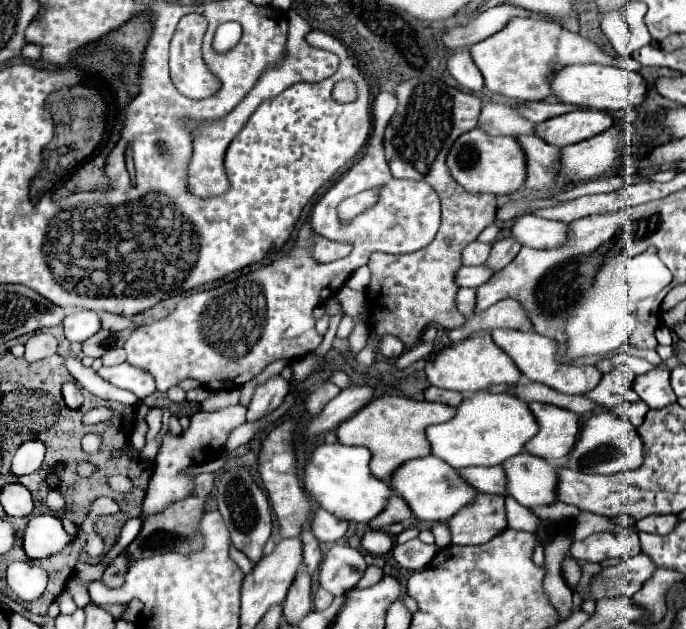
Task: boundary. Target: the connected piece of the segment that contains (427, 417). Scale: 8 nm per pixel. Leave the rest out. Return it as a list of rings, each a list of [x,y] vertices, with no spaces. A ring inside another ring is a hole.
[[[385,395],[373,399],[367,407],[357,411],[353,417],[343,421],[337,427],[337,437],[343,445],[363,445],[369,447],[373,453],[371,459],[371,473],[381,479],[389,481],[393,471],[399,469],[405,461],[427,457],[431,453],[431,445],[425,437],[425,429],[435,423],[445,423],[455,415],[455,409],[441,403],[429,403],[429,401],[417,401],[411,397],[401,395]]]

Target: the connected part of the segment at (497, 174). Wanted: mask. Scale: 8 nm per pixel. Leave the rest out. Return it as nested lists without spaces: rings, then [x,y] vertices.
[[[481,129],[467,131],[453,143],[447,155],[447,167],[451,177],[467,193],[509,195],[509,193],[515,193],[525,181],[525,155],[519,143],[513,137],[483,135]]]

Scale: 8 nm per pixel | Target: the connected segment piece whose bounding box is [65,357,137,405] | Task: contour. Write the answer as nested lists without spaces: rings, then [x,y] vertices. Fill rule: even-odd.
[[[65,357],[65,367],[75,377],[75,381],[83,389],[87,389],[89,393],[93,393],[93,395],[97,395],[101,399],[107,399],[107,401],[117,401],[117,403],[123,403],[123,405],[137,405],[137,397],[133,393],[107,383],[91,367],[85,367],[81,363],[81,359]]]

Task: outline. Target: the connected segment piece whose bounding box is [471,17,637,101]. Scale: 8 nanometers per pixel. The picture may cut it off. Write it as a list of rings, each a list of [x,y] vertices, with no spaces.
[[[515,17],[501,31],[479,41],[471,47],[471,57],[479,67],[485,87],[493,93],[499,93],[517,101],[545,101],[553,97],[551,81],[557,71],[565,65],[581,63],[599,63],[599,65],[629,65],[637,67],[635,61],[619,63],[621,59],[605,55],[597,43],[581,37],[579,33],[567,31],[567,43],[563,41],[563,27],[555,19],[547,17]]]

